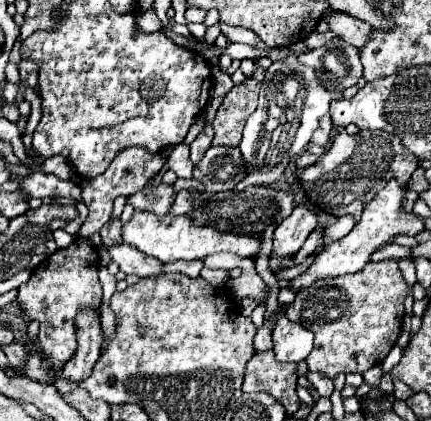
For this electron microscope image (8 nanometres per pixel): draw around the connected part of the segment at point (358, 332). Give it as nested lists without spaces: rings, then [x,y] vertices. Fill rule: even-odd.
[[[393,259],[367,263],[361,271],[353,275],[341,275],[337,279],[319,279],[317,283],[311,283],[305,291],[299,291],[295,301],[287,305],[287,317],[293,323],[305,325],[309,331],[315,333],[315,349],[307,357],[309,371],[319,371],[325,373],[329,379],[333,379],[339,373],[355,373],[355,371],[365,373],[373,365],[381,363],[393,349],[401,333],[405,315],[405,295],[407,295],[407,283],[399,271],[397,261]]]

